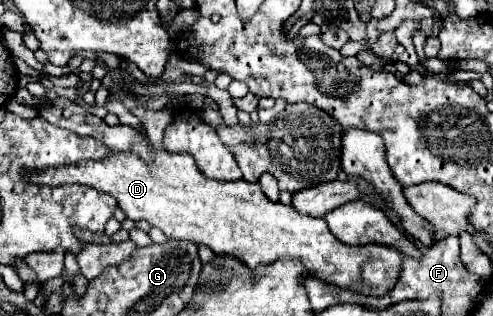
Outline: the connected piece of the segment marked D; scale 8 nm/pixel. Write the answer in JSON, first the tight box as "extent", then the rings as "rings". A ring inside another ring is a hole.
{"extent":[33,150,405,296],"rings":[[[167,150],[155,152],[157,164],[145,164],[131,152],[117,152],[109,160],[87,160],[81,164],[51,168],[41,176],[33,176],[33,180],[35,184],[49,186],[83,184],[99,192],[107,192],[117,198],[119,208],[127,218],[135,222],[147,220],[167,238],[187,240],[197,246],[205,244],[217,256],[237,258],[249,270],[289,256],[299,260],[309,276],[337,288],[349,288],[355,294],[385,296],[397,284],[401,262],[405,258],[399,250],[383,244],[347,246],[329,232],[323,218],[299,214],[293,206],[285,206],[281,202],[273,204],[263,194],[259,182],[209,180],[199,172],[189,154],[173,154]],[[241,226],[251,226],[251,230],[243,230]]]}

